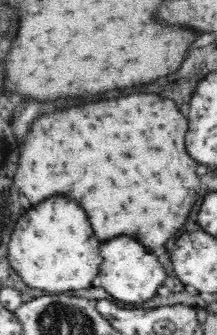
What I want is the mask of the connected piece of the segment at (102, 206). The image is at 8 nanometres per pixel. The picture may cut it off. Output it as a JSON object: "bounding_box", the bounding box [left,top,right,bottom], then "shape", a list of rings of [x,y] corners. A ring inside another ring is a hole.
{"bounding_box":[17,94,201,248],"shape":[[[131,94],[43,114],[33,122],[23,140],[17,188],[31,200],[31,204],[39,204],[53,194],[69,194],[81,204],[81,208],[85,208],[99,240],[127,234],[141,238],[141,244],[147,248],[163,246],[181,224],[185,224],[201,186],[195,172],[197,162],[185,150],[185,134],[185,116],[177,110],[173,100],[157,94]]]}

